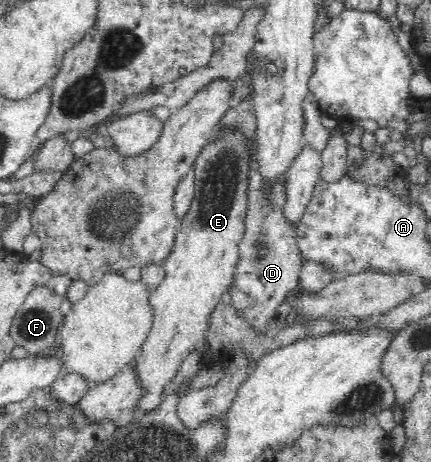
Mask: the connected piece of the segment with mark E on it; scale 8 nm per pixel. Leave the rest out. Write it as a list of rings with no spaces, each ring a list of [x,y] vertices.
[[[228,131],[226,139],[211,140],[197,157],[192,172],[195,177],[195,196],[190,210],[179,220],[175,241],[168,256],[161,263],[164,276],[149,294],[151,327],[135,356],[134,374],[139,388],[143,390],[133,404],[136,414],[143,416],[153,412],[162,404],[166,386],[176,378],[182,362],[190,351],[205,338],[207,318],[211,308],[233,282],[235,266],[239,259],[238,243],[244,232],[246,220],[246,189],[248,145],[237,132]]]

